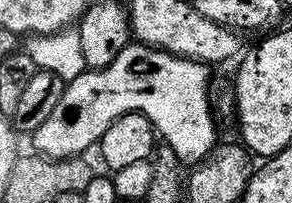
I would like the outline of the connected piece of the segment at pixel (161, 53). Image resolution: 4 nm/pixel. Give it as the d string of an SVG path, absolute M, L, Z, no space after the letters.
M131 41L124 49L120 49L120 53L116 53L116 57L107 67L87 69L67 82L52 117L48 117L48 121L44 121L40 129L32 132L33 150L48 159L73 159L81 156L86 153L82 151L88 150L89 147L91 150L97 144L104 129L112 125L116 117L135 111L148 117L161 142L167 143L183 164L193 165L199 159L206 158L216 146L214 111L210 108L210 71L211 68L199 60L188 59L184 55L153 45Z

